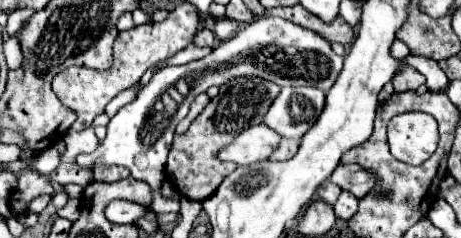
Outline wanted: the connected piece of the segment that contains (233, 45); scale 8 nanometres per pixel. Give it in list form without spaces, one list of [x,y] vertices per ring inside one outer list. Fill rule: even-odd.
[[[257,18],[251,24],[247,24],[243,30],[239,30],[233,38],[221,42],[209,56],[189,62],[189,64],[183,64],[183,66],[167,66],[167,68],[161,68],[159,72],[155,72],[153,78],[149,80],[149,84],[139,90],[137,98],[133,102],[129,102],[127,106],[123,106],[111,118],[111,122],[107,124],[107,136],[103,142],[99,142],[97,150],[91,154],[79,154],[75,158],[75,164],[79,168],[89,168],[89,170],[95,166],[125,166],[135,180],[143,180],[151,186],[151,190],[153,190],[151,210],[153,212],[179,212],[179,200],[163,198],[161,182],[165,180],[165,160],[167,160],[167,154],[169,154],[169,148],[173,142],[171,136],[175,136],[175,126],[179,124],[179,120],[183,120],[187,116],[189,104],[193,102],[193,98],[197,94],[207,92],[207,88],[211,88],[211,86],[223,86],[229,80],[239,78],[239,76],[259,76],[263,80],[269,80],[269,82],[281,86],[281,88],[283,86],[315,86],[315,88],[321,88],[323,92],[327,92],[335,84],[341,68],[343,68],[343,58],[337,56],[331,50],[331,44],[325,38],[321,38],[319,34],[315,34],[313,30],[305,30],[303,26],[297,26],[283,18]]]

